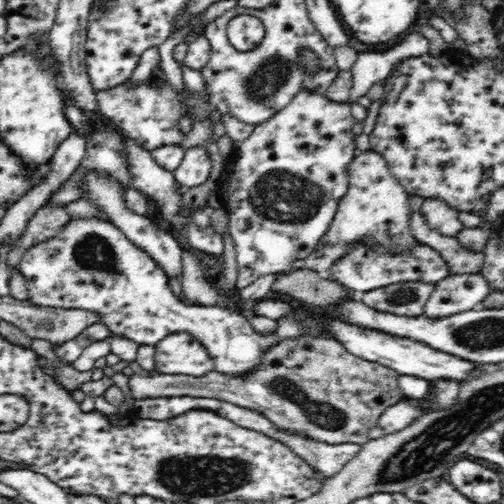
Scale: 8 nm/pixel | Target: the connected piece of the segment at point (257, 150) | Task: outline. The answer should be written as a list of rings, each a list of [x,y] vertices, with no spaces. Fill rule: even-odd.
[[[308,89],[297,92],[282,110],[257,124],[252,134],[239,143],[236,158],[227,165],[232,170],[231,178],[224,183],[222,174],[222,189],[215,191],[230,213],[227,229],[236,250],[238,289],[261,276],[285,272],[292,262],[305,259],[316,250],[315,246],[338,212],[338,201],[346,194],[349,182],[346,167],[358,152],[353,124],[349,101],[334,101],[326,94]]]

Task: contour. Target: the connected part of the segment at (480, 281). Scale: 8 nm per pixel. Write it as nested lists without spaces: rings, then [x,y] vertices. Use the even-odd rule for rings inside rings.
[[[481,273],[451,274],[434,285],[424,314],[438,318],[472,310],[479,307],[492,290]]]

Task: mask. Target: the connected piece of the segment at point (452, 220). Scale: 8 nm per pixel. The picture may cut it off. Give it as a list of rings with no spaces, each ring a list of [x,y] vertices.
[[[426,197],[421,208],[420,213],[426,219],[426,224],[444,236],[454,237],[464,228],[459,218],[460,211],[450,208],[446,201],[438,197]]]

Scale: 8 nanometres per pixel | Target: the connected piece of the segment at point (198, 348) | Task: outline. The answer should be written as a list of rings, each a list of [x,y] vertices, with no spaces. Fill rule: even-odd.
[[[188,332],[168,334],[154,348],[156,373],[204,376],[215,370],[206,348]]]

